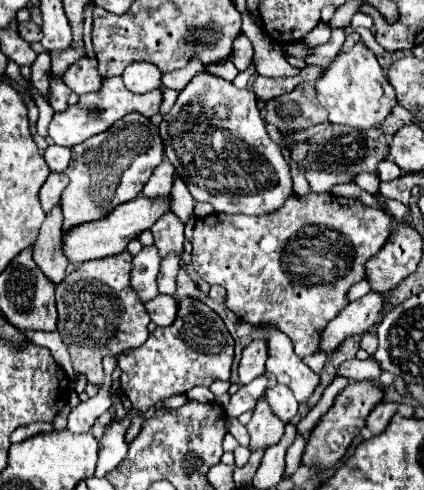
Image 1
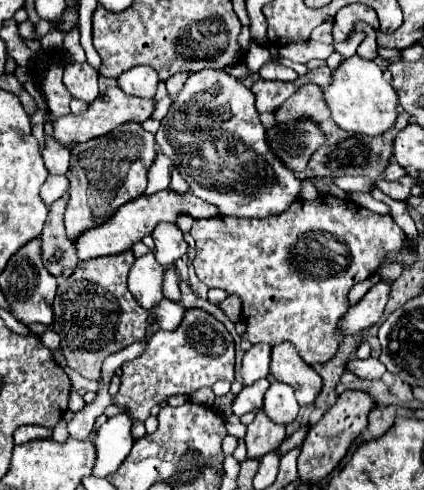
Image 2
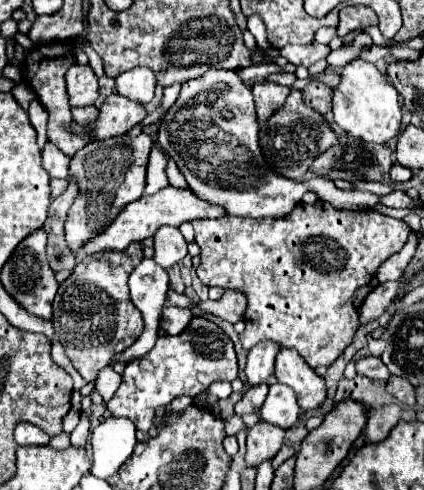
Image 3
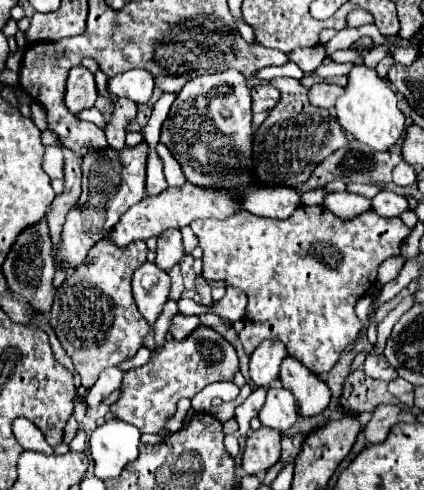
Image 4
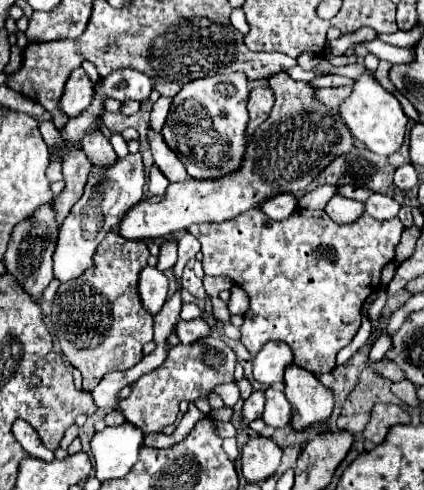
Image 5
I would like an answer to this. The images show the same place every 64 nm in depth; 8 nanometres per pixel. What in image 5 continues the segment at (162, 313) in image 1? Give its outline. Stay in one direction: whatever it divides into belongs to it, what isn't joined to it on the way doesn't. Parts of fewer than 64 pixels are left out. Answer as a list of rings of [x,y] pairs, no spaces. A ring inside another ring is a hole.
[[[196,318],[196,320],[188,320],[188,322],[178,320],[174,332],[182,344],[192,344],[192,340],[198,340],[200,336],[208,336],[210,328],[202,318]]]

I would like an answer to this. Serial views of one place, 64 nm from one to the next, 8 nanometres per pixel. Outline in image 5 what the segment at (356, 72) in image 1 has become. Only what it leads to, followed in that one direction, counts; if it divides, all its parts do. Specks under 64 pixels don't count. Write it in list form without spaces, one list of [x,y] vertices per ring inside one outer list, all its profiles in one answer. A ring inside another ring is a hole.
[[[364,72],[356,78],[356,82],[352,86],[352,94],[340,104],[338,112],[340,112],[340,118],[344,120],[344,124],[348,126],[348,130],[352,132],[352,136],[358,138],[366,148],[370,148],[376,154],[390,156],[390,154],[398,152],[398,148],[404,142],[408,118],[406,118],[400,102],[396,100],[396,96],[390,94],[388,90],[384,90],[370,72]]]

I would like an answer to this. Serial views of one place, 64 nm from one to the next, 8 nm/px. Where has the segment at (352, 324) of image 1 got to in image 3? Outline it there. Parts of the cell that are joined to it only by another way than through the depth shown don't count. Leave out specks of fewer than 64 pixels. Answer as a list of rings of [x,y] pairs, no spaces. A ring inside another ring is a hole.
[[[400,280],[382,282],[382,284],[374,286],[372,292],[364,298],[364,302],[358,308],[358,322],[368,324],[372,320],[378,320],[386,312],[388,304],[394,300],[398,288],[400,288]]]

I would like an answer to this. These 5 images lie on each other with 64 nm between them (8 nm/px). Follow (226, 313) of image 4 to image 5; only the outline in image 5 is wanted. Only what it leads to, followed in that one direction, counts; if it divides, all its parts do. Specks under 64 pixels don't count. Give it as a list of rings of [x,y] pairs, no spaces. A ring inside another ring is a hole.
[[[238,286],[230,288],[228,310],[230,310],[230,314],[240,314],[240,316],[248,310],[248,294],[242,288],[238,288]]]

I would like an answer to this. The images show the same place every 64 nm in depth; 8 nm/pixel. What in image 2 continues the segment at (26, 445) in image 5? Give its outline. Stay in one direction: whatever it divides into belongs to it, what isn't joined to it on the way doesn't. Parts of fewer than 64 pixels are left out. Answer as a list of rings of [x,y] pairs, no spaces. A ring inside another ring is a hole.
[[[20,426],[14,432],[14,442],[16,444],[24,444],[30,440],[38,440],[38,438],[48,438],[52,436],[52,430],[46,426]]]

